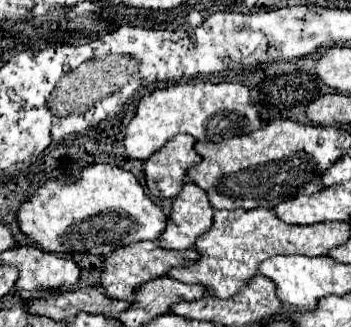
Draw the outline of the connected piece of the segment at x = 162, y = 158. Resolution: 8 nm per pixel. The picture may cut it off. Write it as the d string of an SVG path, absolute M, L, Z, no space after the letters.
M176 134L170 138L152 158L142 166L146 176L146 188L156 198L174 198L186 178L186 170L200 162L194 152L194 138L188 134Z

